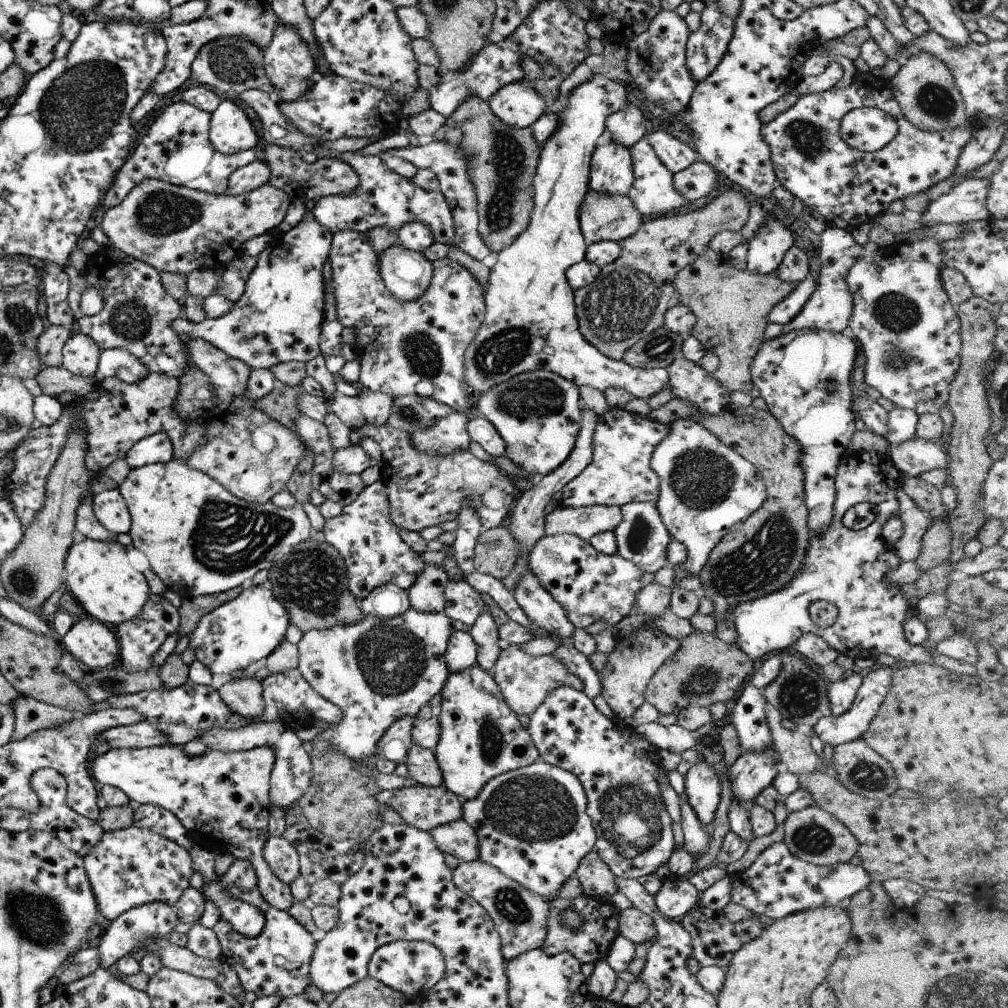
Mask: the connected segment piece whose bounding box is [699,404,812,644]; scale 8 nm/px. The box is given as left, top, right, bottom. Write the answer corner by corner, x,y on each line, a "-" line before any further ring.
731,404
721,415
703,415
699,419
716,438
753,463
760,471
767,488
766,500
762,506
759,506
758,510
755,510
746,520
738,523
723,536
723,540
711,550
706,566
699,576
703,584
700,595
712,599
715,606
715,612
712,615
720,622
715,635
726,644
735,644
737,632
731,620
727,618
728,612
741,602
753,601
765,594
780,590
802,568
802,561
811,539
812,530
807,523
809,510
805,503
805,476
803,468
799,465
801,449
799,444
786,434
782,425
770,414
770,411
756,409
752,405
736,408

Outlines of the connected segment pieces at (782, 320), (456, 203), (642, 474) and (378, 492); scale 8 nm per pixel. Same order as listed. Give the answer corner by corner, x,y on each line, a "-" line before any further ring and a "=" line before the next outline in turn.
810,274
806,275
804,280
784,300
774,305
767,318
769,323
785,325
798,316
810,295
816,290
816,285
814,277
=
439,137
426,145
408,145
402,148
386,149
385,152
408,160
418,169
431,170
436,175
439,191
444,195
453,216
455,233
452,244
467,252
472,258
479,261
484,260
491,250
485,245
477,229
479,225
478,203
474,185
467,173
463,153
457,147
448,144
446,141
439,139
=
609,407
597,417
593,434
593,457
562,489
566,507
588,505
624,506
632,501
655,503
659,497
659,476
650,468
651,454
668,434
669,426
647,417
630,414
625,408
=
382,480
368,485
354,499
342,507
339,517
325,522
323,533
326,542
339,550
339,555
347,564
348,588
358,599
366,598
374,589
392,583
408,590
421,575
427,565
398,533
398,528
390,518
390,503
386,485

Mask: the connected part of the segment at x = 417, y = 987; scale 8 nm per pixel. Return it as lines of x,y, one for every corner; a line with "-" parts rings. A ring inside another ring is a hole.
392,941
378,947
370,957
368,974
383,982
391,989
399,990
406,996
421,1000
444,976
445,960
442,951
426,941

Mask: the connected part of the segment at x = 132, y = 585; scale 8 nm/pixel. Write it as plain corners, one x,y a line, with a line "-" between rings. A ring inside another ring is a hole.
79,537
65,556
65,584
87,616
115,628
121,622
134,618
146,604
150,588
142,572
148,568
151,568
151,564
138,548
127,551
117,540
99,541

